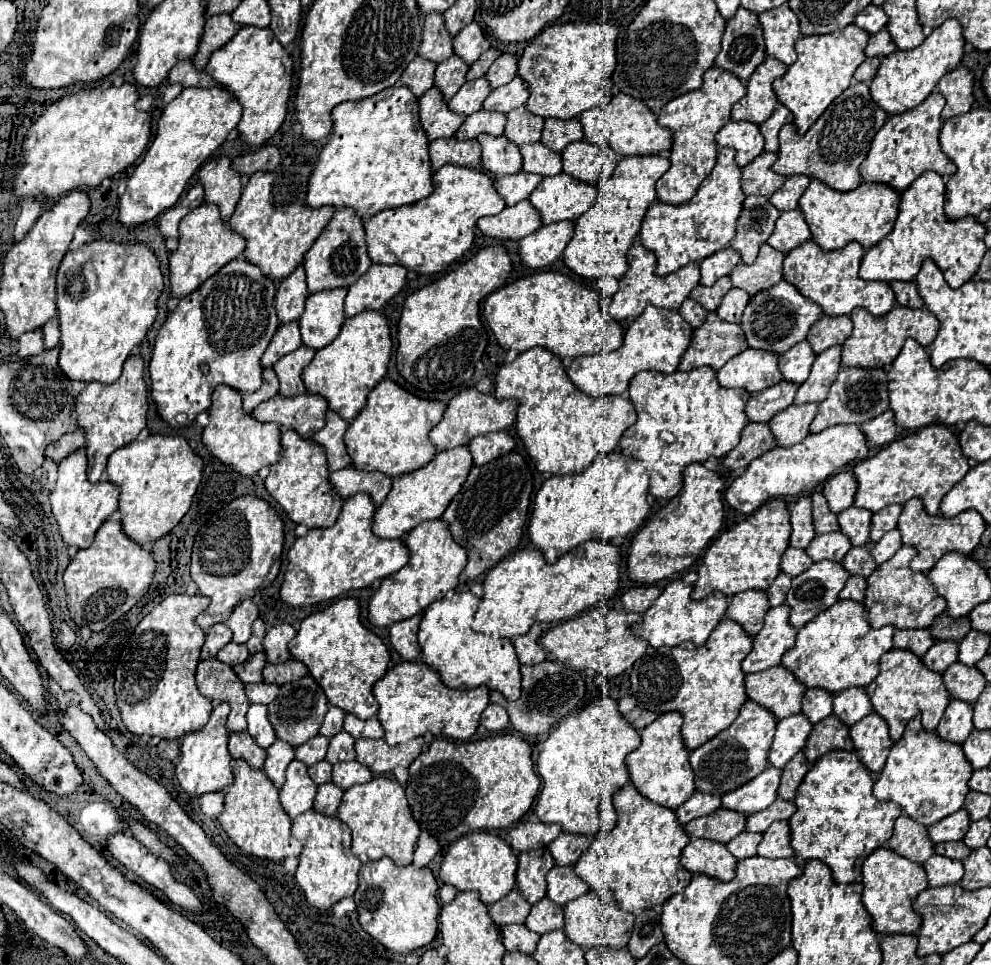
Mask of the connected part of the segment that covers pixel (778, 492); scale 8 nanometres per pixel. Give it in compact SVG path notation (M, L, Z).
M837 424L823 432L809 434L803 442L791 448L775 446L763 456L755 458L747 466L747 470L739 478L735 478L735 482L727 488L725 500L731 504L731 508L751 514L753 510L757 510L759 506L763 506L773 498L811 492L827 476L831 476L833 472L837 472L839 468L843 468L853 460L865 460L867 454L869 454L869 448L861 428L853 424Z

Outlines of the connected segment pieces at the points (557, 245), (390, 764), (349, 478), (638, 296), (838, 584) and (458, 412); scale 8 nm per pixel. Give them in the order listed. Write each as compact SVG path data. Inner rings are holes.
M555 222L553 226L541 226L537 232L519 240L519 254L529 268L545 268L555 262L573 238L575 222Z
M423 736L413 738L399 746L389 746L381 738L379 740L359 738L355 742L355 752L357 752L357 762L381 774L381 772L391 772L395 766L409 766L423 752L423 744L425 744Z
M353 464L331 472L329 480L341 498L353 496L357 492L367 492L377 506L383 504L391 490L391 478L387 474L383 476L381 472L361 472Z
M643 244L631 246L631 250L627 252L627 262L629 262L629 270L619 280L619 290L617 290L617 294L613 296L613 300L607 308L607 312L615 320L625 320L629 316L639 316L645 310L647 304L653 304L653 306L659 306L659 308L669 308L669 310L679 310L683 300L689 298L689 292L699 284L699 278L701 278L697 262L689 262L687 266L671 272L669 276L655 274L657 258L655 258L653 250L647 250Z
M825 560L815 562L809 570L801 572L797 578L793 578L791 590L787 592L787 604L791 606L789 624L793 624L795 628L801 628L809 620L813 620L817 612L821 612L823 608L829 608L831 604L835 604L839 600L839 592L845 586L847 580L849 580L849 574L841 566L841 562L825 562Z
M469 386L449 400L441 422L431 430L429 438L437 446L437 450L449 450L455 446L469 444L469 440L479 434L511 428L515 424L515 416L517 416L517 400L513 400L513 398L499 400L491 392L483 394L475 386Z

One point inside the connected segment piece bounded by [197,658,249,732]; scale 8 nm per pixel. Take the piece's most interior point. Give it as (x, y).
(215, 680)

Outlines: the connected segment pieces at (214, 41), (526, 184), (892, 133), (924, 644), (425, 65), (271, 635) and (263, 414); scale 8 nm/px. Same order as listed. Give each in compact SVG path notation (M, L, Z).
M215 14L209 16L205 22L205 34L201 38L199 44L199 52L195 54L195 66L201 70L207 66L209 56L221 48L223 44L227 44L237 32L241 30L241 26L237 26L237 22L233 22L231 14Z
M523 170L517 174L509 174L509 176L499 176L499 184L495 182L497 192L501 194L501 198L505 200L507 206L513 206L525 198L529 198L529 194L533 192L533 188L541 182L543 178L537 174L525 174Z
M933 92L925 102L921 102L921 106L915 106L905 114L891 116L871 142L869 158L865 158L865 162L861 164L861 178L865 182L885 182L893 186L897 192L903 192L915 178L919 178L927 170L933 170L941 176L955 174L951 158L945 156L939 146L939 132L943 126L941 120L943 106L945 98Z
M925 628L925 630L895 630L893 642L895 642L895 648L905 648L915 652L917 656L923 656L935 640L931 630Z
M417 56L405 68L405 72L401 74L401 84L409 86L413 90L413 94L417 94L417 98L419 98L433 86L433 82L435 82L435 68L437 68L435 62L429 62L427 58Z
M279 624L269 628L269 632L265 634L263 646L265 646L265 654L267 654L267 662L277 664L277 662L285 662L291 658L287 644L295 638L295 628L289 624Z
M277 394L269 402L261 402L253 414L261 422L277 422L285 428L295 428L301 436L311 438L325 426L327 402L319 394L301 394L297 398L281 398Z

